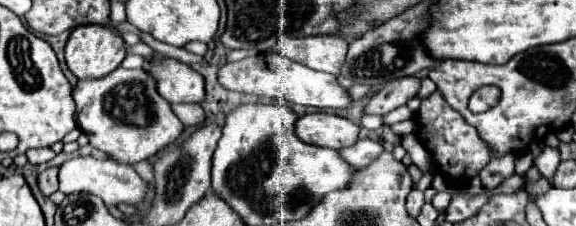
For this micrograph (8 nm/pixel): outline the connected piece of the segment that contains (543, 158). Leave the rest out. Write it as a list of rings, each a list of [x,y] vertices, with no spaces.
[[[544,146],[542,152],[534,158],[534,166],[548,180],[552,180],[558,164],[560,164],[560,150],[558,148],[552,148],[552,146]]]

